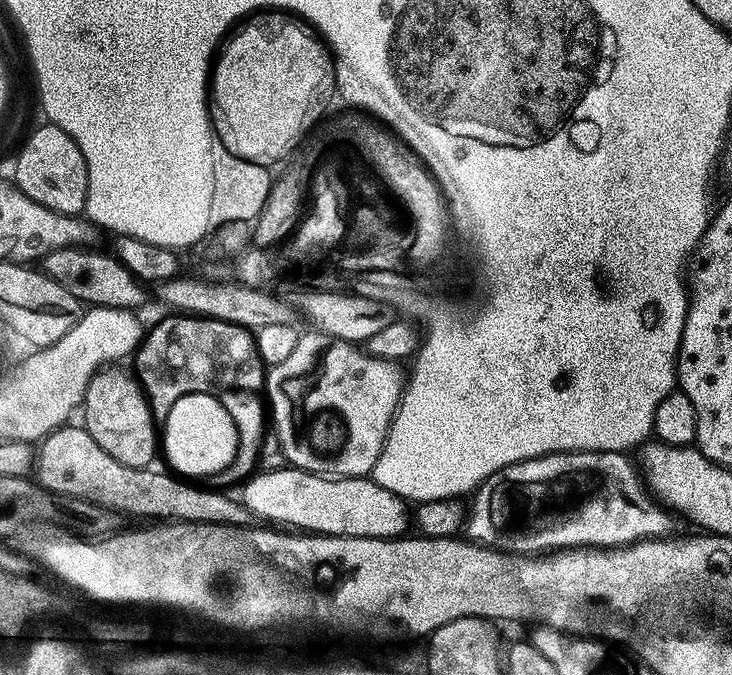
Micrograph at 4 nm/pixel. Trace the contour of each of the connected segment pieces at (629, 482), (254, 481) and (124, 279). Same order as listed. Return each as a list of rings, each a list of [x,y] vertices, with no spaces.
[[[551,452],[550,454],[546,454],[545,456],[535,456],[534,458],[530,458],[528,461],[519,460],[518,462],[514,462],[510,466],[506,466],[502,470],[498,470],[494,474],[490,474],[480,483],[479,488],[475,489],[471,493],[472,496],[472,508],[470,504],[470,515],[466,520],[466,532],[469,537],[473,541],[479,542],[484,545],[486,548],[495,548],[501,552],[510,552],[513,554],[548,554],[553,550],[563,550],[566,548],[622,548],[625,544],[636,544],[639,540],[655,540],[657,538],[664,538],[669,535],[668,532],[672,528],[672,516],[673,513],[669,511],[665,505],[659,503],[655,496],[652,495],[651,492],[648,491],[641,473],[638,471],[637,465],[635,463],[632,464],[628,461],[629,457],[622,452]]]
[[[283,467],[273,472],[257,471],[239,485],[238,500],[261,521],[273,520],[273,525],[321,536],[391,540],[405,535],[404,527],[410,524],[409,505],[398,494],[378,486],[375,480],[363,476],[317,476]]]
[[[63,248],[62,251],[54,251],[44,257],[43,271],[66,286],[85,305],[129,310],[140,309],[139,307],[148,300],[147,287],[113,255],[92,251],[96,250]]]

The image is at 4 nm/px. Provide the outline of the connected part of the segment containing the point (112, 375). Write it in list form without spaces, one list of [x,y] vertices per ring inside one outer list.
[[[108,366],[97,371],[84,395],[82,427],[88,431],[90,438],[118,462],[131,468],[146,468],[158,456],[158,428],[154,423],[151,408],[144,396],[144,389],[131,375],[119,372],[119,367]]]

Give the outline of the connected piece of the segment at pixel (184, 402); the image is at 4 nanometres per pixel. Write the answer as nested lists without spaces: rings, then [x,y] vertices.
[[[195,392],[178,398],[170,414],[163,417],[162,456],[168,459],[167,467],[181,477],[215,477],[217,472],[232,463],[236,456],[236,446],[234,422],[230,422],[230,414],[226,414],[219,395],[212,392]]]

